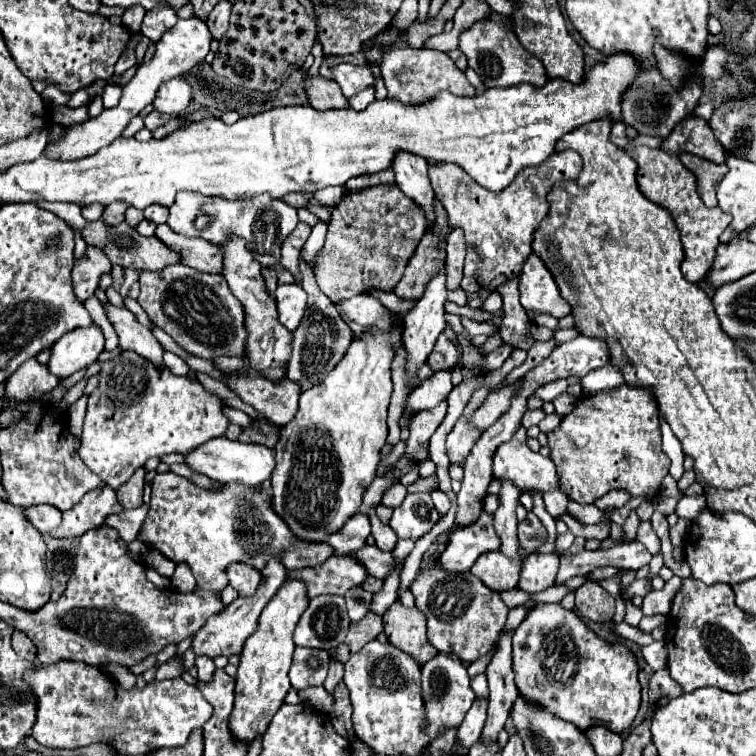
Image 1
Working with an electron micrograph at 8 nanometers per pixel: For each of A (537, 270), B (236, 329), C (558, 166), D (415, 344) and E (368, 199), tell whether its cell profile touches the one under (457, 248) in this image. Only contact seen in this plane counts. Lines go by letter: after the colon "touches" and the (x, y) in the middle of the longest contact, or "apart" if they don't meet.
A: apart
B: apart
C: touches (465, 251)
D: touches (445, 278)
E: apart

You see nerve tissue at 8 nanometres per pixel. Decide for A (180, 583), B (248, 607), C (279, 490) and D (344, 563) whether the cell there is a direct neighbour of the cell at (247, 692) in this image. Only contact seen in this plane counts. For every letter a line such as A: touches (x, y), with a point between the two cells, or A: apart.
A: apart
B: touches (260, 615)
C: apart
D: touches (304, 585)

